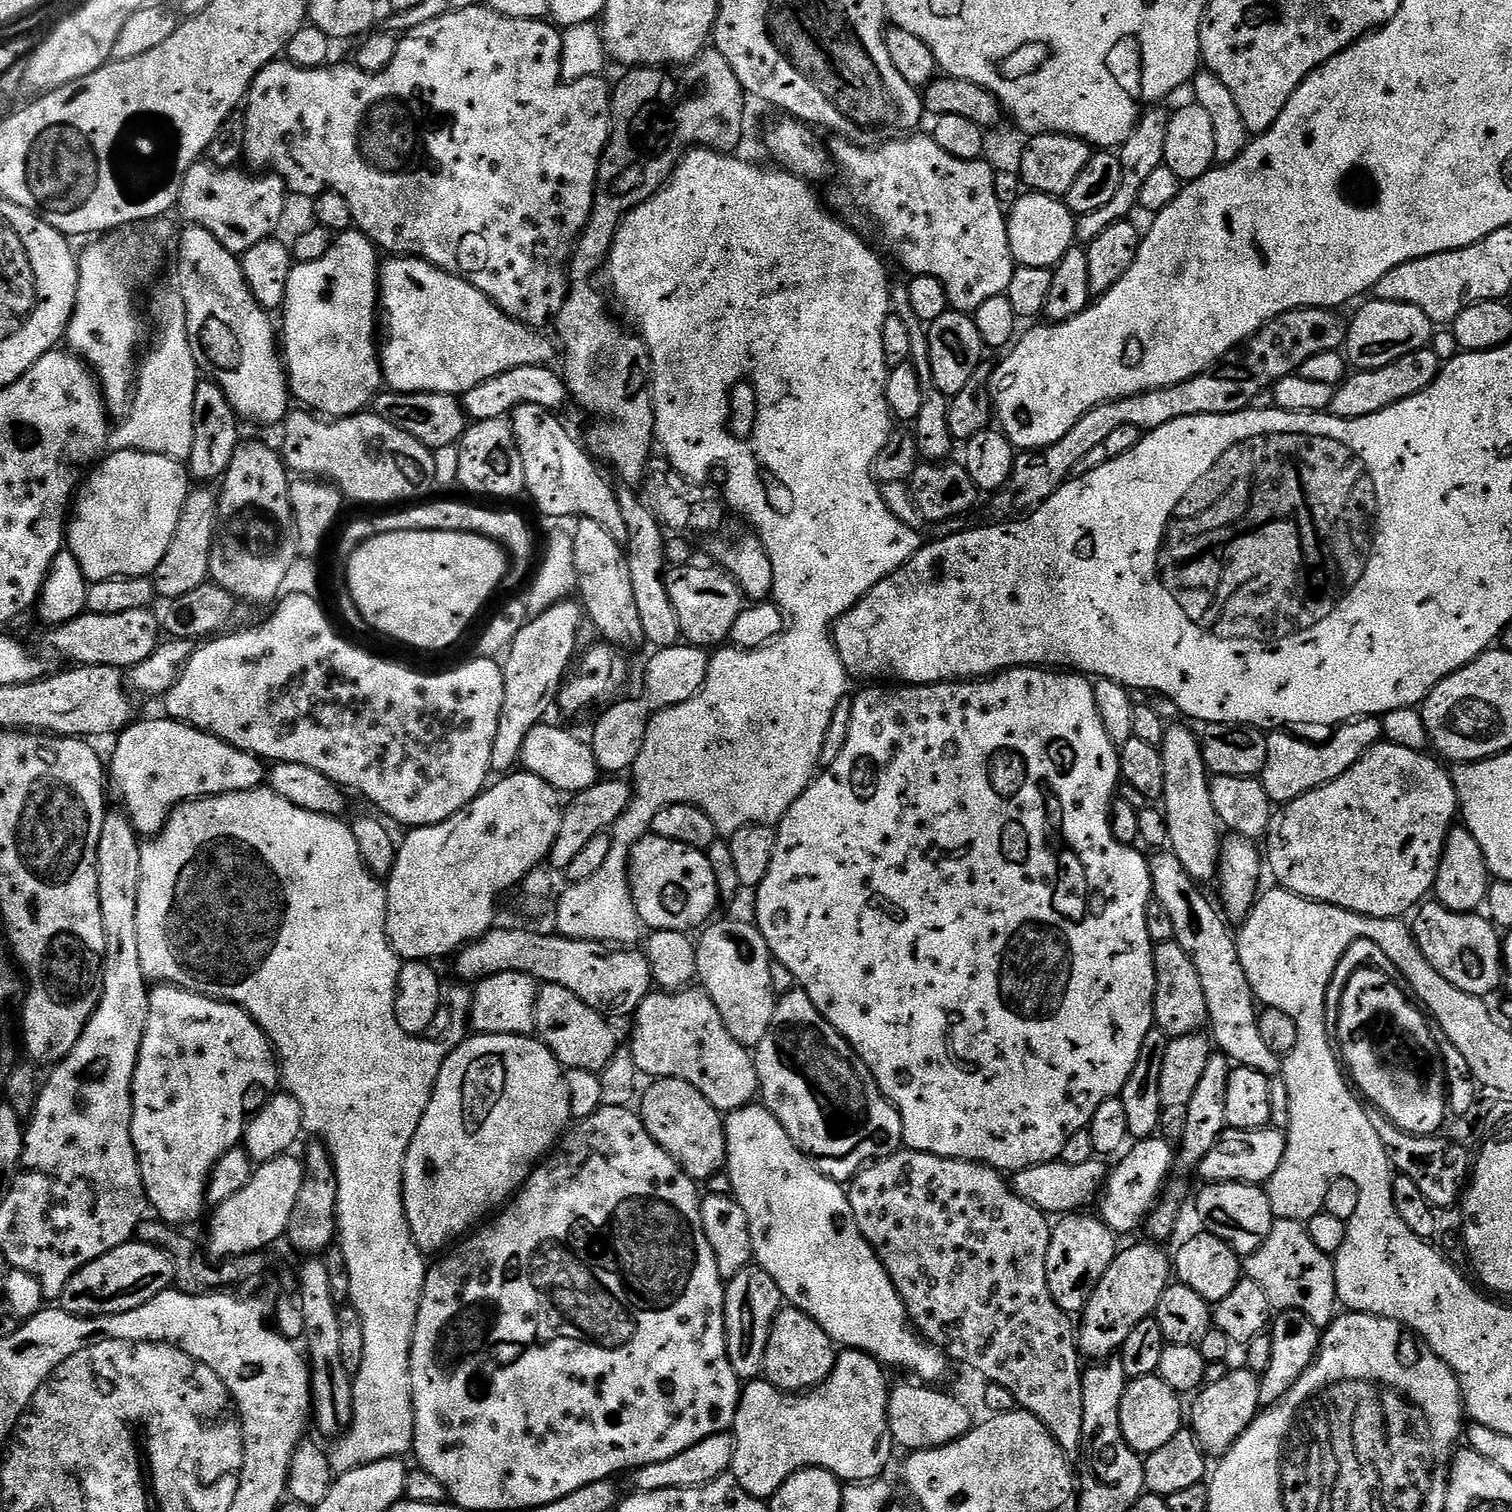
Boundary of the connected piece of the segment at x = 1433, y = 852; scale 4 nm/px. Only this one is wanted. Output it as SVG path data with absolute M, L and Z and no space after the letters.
M1381 742L1373 746L1356 765L1350 770L1346 770L1346 774L1342 774L1337 780L1332 780L1320 788L1315 788L1312 792L1302 794L1297 800L1291 800L1289 804L1283 805L1273 815L1272 825L1268 827L1266 837L1266 845L1268 844L1266 864L1267 867L1268 864L1272 867L1272 872L1276 875L1275 883L1281 888L1288 889L1289 892L1305 896L1307 900L1316 900L1319 904L1333 904L1370 918L1394 920L1403 917L1405 915L1403 912L1410 911L1409 913L1411 913L1427 897L1424 895L1427 892L1429 895L1435 889L1436 875L1440 869L1440 859L1444 853L1444 843L1448 833L1454 827L1452 819L1457 819L1458 816L1456 787L1452 785L1449 769L1447 767L1444 769L1443 766L1445 767L1445 765L1439 759L1436 760L1431 760L1428 754L1416 752L1413 748Z

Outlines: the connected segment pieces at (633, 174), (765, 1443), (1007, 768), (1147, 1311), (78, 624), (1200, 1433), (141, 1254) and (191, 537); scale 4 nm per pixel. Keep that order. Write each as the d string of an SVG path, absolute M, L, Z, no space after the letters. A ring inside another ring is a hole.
M705 50L701 52L697 60L691 64L683 66L661 66L658 68L633 68L625 71L625 76L621 78L612 88L612 135L608 138L608 144L604 147L604 156L600 159L600 169L596 175L596 201L592 204L592 218L588 222L587 228L582 233L582 239L578 244L578 252L585 256L588 260L596 260L605 255L612 247L612 237L616 231L620 229L620 221L637 208L639 204L645 204L652 199L665 184L672 178L673 172L676 170L676 165L680 163L686 150L693 146L701 148L711 148L714 152L723 152L725 154L735 153L736 147L744 140L744 104L740 99L745 99L746 93L743 86L738 82L738 78L734 74L734 70L730 66L730 62L726 62L726 58L715 50Z
M844 1350L837 1355L834 1370L824 1379L824 1383L803 1394L782 1392L763 1378L745 1383L736 1411L736 1452L730 1469L742 1490L767 1501L782 1486L782 1482L786 1482L786 1478L803 1468L821 1468L833 1472L842 1482L883 1477L894 1449L888 1421L890 1383L884 1377L884 1372L885 1365L870 1354Z
M1025 666L1025 667L1022 667L1022 668L1009 668L1009 669L1008 669L1008 671L1006 671L1006 672L1002 672L1002 673L999 673L999 674L997 674L997 675L994 675L994 676L990 676L990 677L987 677L987 678L973 678L973 679L971 679L971 680L961 680L961 681L959 681L959 682L945 682L945 683L943 683L943 684L918 684L918 685L915 685L915 686L888 686L888 687L892 687L892 688L880 688L880 687L884 687L884 686L868 686L868 689L866 689L866 690L865 690L865 692L860 692L860 693L858 693L858 694L857 694L857 696L856 696L856 701L854 701L854 702L853 702L853 704L852 704L852 709L850 709L850 711L849 711L849 712L848 712L848 713L847 713L847 715L848 715L848 717L849 717L849 718L850 718L850 726L849 726L849 733L848 733L848 735L847 735L847 739L846 739L846 744L845 744L845 746L844 746L844 747L842 747L842 752L841 752L841 753L840 753L840 754L838 754L838 758L835 758L835 760L834 760L834 762L833 762L833 764L832 764L832 765L830 765L830 766L828 766L828 767L825 767L825 768L824 768L824 769L823 769L823 771L821 771L821 772L820 772L820 773L819 773L819 775L817 775L817 777L816 777L816 779L815 779L815 780L813 780L813 781L812 781L812 783L811 783L811 784L809 784L809 785L808 785L808 789L807 789L807 790L806 790L806 791L804 791L804 793L802 793L802 795L800 795L800 797L799 797L799 798L798 798L798 799L797 799L797 800L796 800L796 801L795 801L795 802L794 802L794 806L790 806L790 810L789 810L789 811L788 811L788 812L787 812L787 813L786 813L786 815L785 815L785 816L784 816L784 817L783 817L783 818L781 818L781 819L780 819L780 822L779 822L779 825L778 825L778 827L777 827L777 828L776 828L776 849L775 849L775 850L774 850L774 858L773 858L773 859L772 859L772 861L771 861L771 862L770 862L770 870L766 870L766 878L762 878L762 882L761 882L761 883L760 883L760 886L759 886L759 888L757 888L757 889L755 889L755 892L754 892L754 896L756 896L756 917L754 917L754 923L755 923L755 925L756 925L756 927L757 927L757 928L759 928L759 929L760 929L760 933L762 933L762 935L764 935L764 941L765 941L765 942L767 942L767 944L768 944L768 951L769 951L769 952L771 952L771 953L772 953L772 955L773 955L773 957L774 957L774 960L775 960L775 963L778 963L778 964L781 964L781 965L782 965L782 966L786 966L786 970L790 970L790 974L794 974L794 978L795 978L795 979L796 979L796 983L797 983L797 985L799 985L799 987L800 987L800 988L801 988L801 989L802 989L802 990L803 990L803 992L805 992L805 994L807 994L807 995L808 995L808 997L809 997L809 998L810 998L810 1002L814 1002L814 1006L815 1006L815 1007L816 1007L816 1009L818 1009L818 1011L820 1011L820 1013L821 1013L821 1014L822 1014L822 1018L826 1018L826 1022L830 1022L830 1026L834 1026L834 1030L838 1030L838 1034L842 1034L842 1038L846 1038L846 1042L847 1042L847 1043L848 1043L848 1045L849 1045L849 1046L850 1046L850 1047L851 1047L851 1048L852 1048L852 1049L853 1049L853 1050L855 1050L855 1052L857 1052L857 1053L858 1053L858 1055L860 1055L860 1057L861 1057L861 1058L862 1058L862 1062L866 1062L866 1066L867 1066L867 1067L868 1067L868 1069L869 1069L869 1070L870 1070L870 1074L874 1074L874 1078L875 1078L875 1079L876 1079L876 1081L877 1081L877 1082L878 1082L878 1086L879 1086L879 1087L880 1087L880 1093L881 1093L881 1094L882 1094L882 1095L884 1095L884 1097L885 1097L885 1098L886 1098L886 1099L887 1099L887 1100L889 1100L889 1102L891 1102L891 1104L893 1104L893 1106L895 1106L895 1108L896 1108L896 1109L897 1109L897 1110L899 1110L899 1112L900 1112L900 1117L901 1117L901 1118L902 1118L902 1126L903 1126L903 1127L904 1127L904 1144L905 1144L905 1145L907 1145L907 1147L908 1147L908 1148L909 1148L909 1149L911 1149L911 1151L914 1151L914 1152L925 1152L925 1153L926 1153L926 1154L934 1154L934 1155L935 1155L935 1156L941 1156L941 1157L942 1157L942 1158L950 1158L950 1159L951 1159L951 1160L972 1160L972 1161L974 1161L974 1163L976 1163L976 1164L987 1164L987 1165L989 1165L989 1166L991 1166L991 1167L994 1167L994 1168L998 1168L998 1169L1000 1169L1000 1171L1001 1171L1001 1172L1003 1172L1003 1173L1005 1173L1005 1174L1015 1174L1015 1173L1017 1173L1017 1172L1019 1172L1019 1171L1020 1171L1020 1169L1022 1169L1022 1168L1033 1168L1033 1167L1034 1167L1034 1166L1038 1166L1038 1165L1039 1165L1039 1164L1050 1164L1050 1163L1053 1163L1053 1162L1056 1162L1056 1161L1059 1161L1059 1160L1060 1160L1060 1155L1061 1155L1061 1154L1062 1154L1062 1150L1063 1150L1063 1149L1064 1149L1064 1147L1065 1147L1065 1146L1066 1146L1066 1142L1070 1142L1070 1138L1071 1138L1071 1137L1072 1137L1072 1136L1073 1136L1073 1135L1074 1135L1074 1134L1078 1134L1078 1133L1079 1133L1079 1132L1083 1132L1083 1131L1085 1131L1085 1129L1087 1129L1087 1127L1088 1127L1088 1125L1089 1125L1089 1124L1091 1124L1091 1122L1092 1122L1092 1119L1093 1119L1093 1118L1094 1118L1094 1114L1095 1114L1095 1113L1096 1113L1096 1111L1097 1111L1097 1110L1098 1110L1098 1106L1102 1106L1102 1102L1106 1102L1106 1101L1107 1101L1107 1100L1114 1100L1114 1099L1117 1099L1117 1097L1119 1097L1119 1095L1120 1095L1120 1093L1121 1093L1121 1092L1123 1092L1123 1091L1124 1091L1124 1087L1125 1087L1125 1086L1126 1086L1126 1082L1127 1082L1127 1081L1128 1081L1128 1079L1129 1079L1129 1078L1130 1078L1130 1074L1131 1074L1131 1073L1132 1073L1132 1071L1133 1071L1133 1070L1134 1070L1134 1066L1135 1066L1135 1065L1136 1065L1136 1063L1137 1063L1137 1062L1138 1062L1138 1054L1139 1054L1139 1053L1140 1053L1140 1051L1141 1051L1141 1050L1142 1050L1142 1042L1146 1042L1146 1034L1147 1034L1147 1033L1148 1033L1148 1032L1150 1032L1150 1031L1153 1031L1153 1028L1154 1028L1154 1021L1155 1021L1155 1018L1156 1018L1156 1015L1155 1015L1155 1014L1154 1014L1154 994L1155 994L1155 993L1156 993L1156 971L1155 971L1155 970L1154 970L1154 954L1153 954L1153 953L1152 953L1152 949L1153 949L1153 947L1154 947L1154 945L1153 945L1153 942L1152 942L1152 939L1151 939L1151 938L1150 938L1150 930L1146 930L1146 910L1147 910L1147 909L1148 909L1148 903L1149 903L1149 902L1151 902L1151 901L1152 901L1152 899L1154 899L1154 897L1153 897L1153 895L1152 895L1152 875L1151 875L1151 874L1150 874L1150 870L1149 870L1149 869L1148 869L1148 866L1149 866L1149 863L1150 863L1150 860L1149 860L1149 857L1148 857L1148 856L1147 856L1147 855L1146 855L1146 856L1145 856L1145 857L1144 857L1144 856L1143 856L1143 854L1142 854L1142 853L1140 853L1140 852L1139 852L1139 851L1140 851L1140 850L1141 850L1141 849L1140 849L1140 848L1139 848L1139 847L1136 847L1136 846L1133 846L1133 845L1131 845L1131 844L1123 844L1123 843L1122 843L1122 842L1118 842L1118 838L1114 838L1114 834L1113 834L1113 833L1112 833L1112 827L1111 827L1111 826L1110 826L1110 814L1111 814L1111 813L1112 813L1112 801L1113 801L1113 800L1115 800L1115 799L1117 799L1117 796L1118 796L1118 785L1119 785L1119 784L1120 784L1120 783L1121 783L1121 780L1122 780L1122 777L1121 777L1121 775L1120 775L1120 753L1119 753L1119 751L1118 751L1118 748L1117 748L1117 745L1115 745L1115 744L1113 744L1113 743L1112 743L1112 739L1111 739L1111 738L1110 738L1110 734L1106 734L1106 726L1102 726L1102 714L1098 714L1098 702L1097 702L1097 701L1096 701L1096 690L1095 690L1095 687L1094 687L1094 684L1093 684L1093 681L1092 681L1092 680L1091 680L1091 679L1088 679L1088 678L1085 678L1085 677L1084 677L1084 676L1083 676L1083 675L1080 675L1080 674L1073 674L1073 673L1072 673L1072 672L1071 672L1071 671L1068 671L1068 670L1045 670L1045 669L1044 669L1044 668L1043 668L1043 667L1040 667L1040 666Z
M1156 1242L1136 1244L1133 1248L1121 1247L1114 1262L1102 1274L1102 1282L1094 1290L1090 1302L1078 1320L1078 1347L1089 1361L1103 1362L1115 1357L1130 1338L1138 1322L1155 1313L1162 1294L1174 1276L1174 1264ZM1081 1319L1081 1320L1080 1320Z
M143 608L142 610L126 610L126 614L110 614L109 616L94 616L85 614L68 624L53 627L48 636L48 644L60 656L65 656L73 665L101 664L114 666L121 670L131 670L135 664L140 664L150 658L162 643L162 620L155 616L155 611Z
M1240 1366L1237 1372L1236 1369L1228 1371L1222 1382L1201 1387L1196 1398L1192 1404L1192 1412L1190 1408L1191 1431L1195 1432L1205 1453L1226 1453L1232 1449L1241 1434L1256 1421L1261 1411L1260 1376L1248 1371L1247 1367Z
M129 1242L75 1272L70 1282L66 1282L58 1304L71 1316L117 1316L138 1310L138 1306L146 1306L158 1294L169 1291L175 1278L174 1262L161 1248L151 1242Z
M196 486L189 491L188 504L178 522L174 542L170 550L166 550L166 558L162 558L155 570L156 595L163 599L165 596L165 601L182 598L182 594L190 594L190 590L198 590L198 586L209 583L212 548L216 545L222 523L220 502L217 493L212 491L208 486Z

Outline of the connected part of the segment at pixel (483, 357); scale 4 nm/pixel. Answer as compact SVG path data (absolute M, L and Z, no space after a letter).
M398 256L383 261L380 270L380 283L378 285L378 304L382 309L382 316L388 319L388 345L383 345L380 358L380 367L382 369L382 380L385 385L393 392L437 392L447 396L459 397L461 394L469 392L474 386L502 374L506 370L514 370L518 366L527 364L543 364L545 366L553 363L552 359L557 359L558 348L555 343L552 344L546 337L540 336L539 331L533 330L526 324L519 324L517 320L511 320L506 313L494 303L489 296L482 294L470 282L466 282L457 276L451 276L449 272L444 272L441 268L435 268L430 262L419 260L416 256Z

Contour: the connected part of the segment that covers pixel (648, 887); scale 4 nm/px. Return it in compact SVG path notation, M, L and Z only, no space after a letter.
M651 834L643 836L632 848L628 881L641 925L648 930L688 934L692 932L691 928L703 929L713 919L716 900L721 899L714 870L701 849Z

